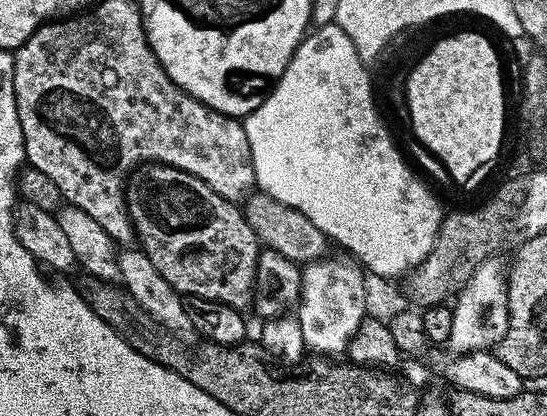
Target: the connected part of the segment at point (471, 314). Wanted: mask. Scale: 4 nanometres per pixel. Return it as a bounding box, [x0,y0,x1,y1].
[448,257,510,353]

